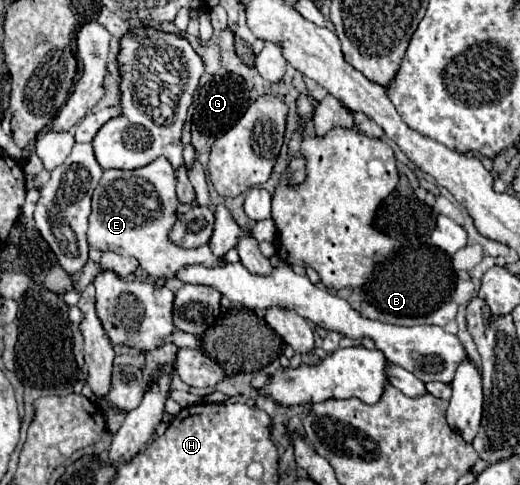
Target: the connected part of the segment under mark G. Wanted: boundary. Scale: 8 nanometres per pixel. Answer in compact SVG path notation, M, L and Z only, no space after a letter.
M205 73L201 77L201 83L193 97L193 115L191 115L191 133L193 141L191 145L197 149L197 153L207 153L213 145L213 141L227 133L247 111L249 107L249 91L245 81L239 75L209 75Z

